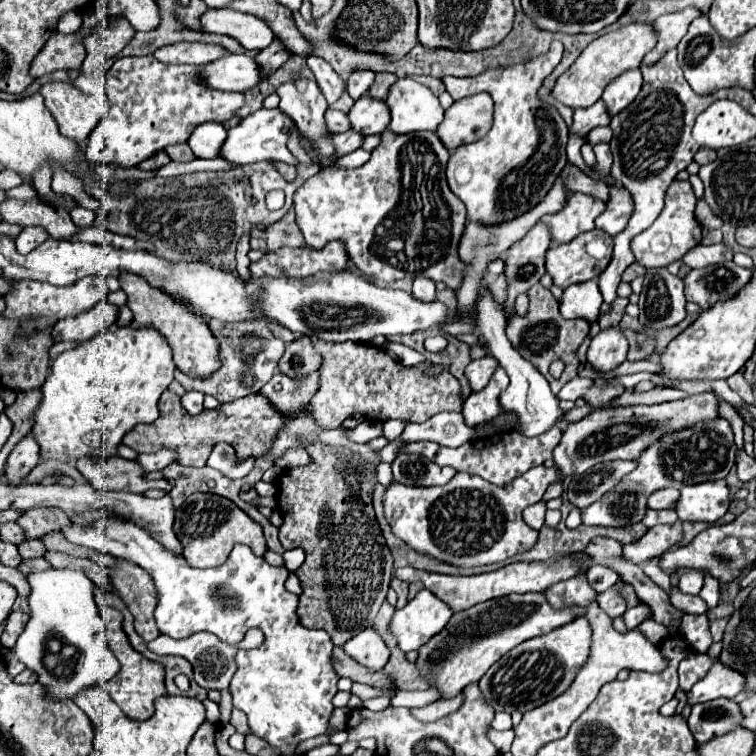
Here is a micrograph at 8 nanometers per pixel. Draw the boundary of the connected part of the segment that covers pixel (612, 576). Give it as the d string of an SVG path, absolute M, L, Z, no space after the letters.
M600 565L592 566L586 575L589 583L598 593L609 589L618 580L616 572Z

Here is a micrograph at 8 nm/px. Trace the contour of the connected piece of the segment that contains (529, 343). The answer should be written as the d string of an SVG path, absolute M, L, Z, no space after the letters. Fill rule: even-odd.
M539 283L527 291L529 295L529 313L525 317L519 317L515 315L509 323L507 323L507 337L509 341L513 343L513 347L521 353L523 359L531 361L545 377L547 381L551 383L551 389L553 393L557 395L559 389L571 381L573 377L577 377L577 371L579 371L579 359L575 357L575 349L583 343L583 339L587 337L589 333L589 323L585 319L575 319L575 321L567 321L561 317L559 313L559 301L553 297L553 293L545 287L541 287ZM555 359L561 359L565 363L565 373L563 377L559 379L553 379L549 375L549 365L555 361Z

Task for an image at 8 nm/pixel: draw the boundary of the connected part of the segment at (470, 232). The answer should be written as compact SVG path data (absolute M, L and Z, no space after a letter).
M561 179L555 181L553 189L547 193L545 201L541 201L541 205L535 205L533 209L529 209L529 213L517 217L517 221L507 221L507 225L499 225L499 227L493 227L493 229L481 229L481 225L473 225L471 221L467 221L467 227L465 227L465 233L463 233L463 239L461 239L461 245L459 245L459 257L461 261L465 261L469 265L467 273L465 273L465 281L463 285L457 289L457 301L459 301L459 307L457 311L467 319L467 315L471 315L471 309L477 301L477 293L479 293L479 281L481 277L487 273L487 263L493 259L493 257L501 257L501 253L513 245L515 241L519 241L537 221L539 217L543 217L545 213L557 213L563 205L565 205L565 197L567 197L567 191L561 189Z

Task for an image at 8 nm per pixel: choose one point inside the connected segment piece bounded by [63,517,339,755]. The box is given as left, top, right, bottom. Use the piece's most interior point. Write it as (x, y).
(285, 687)

